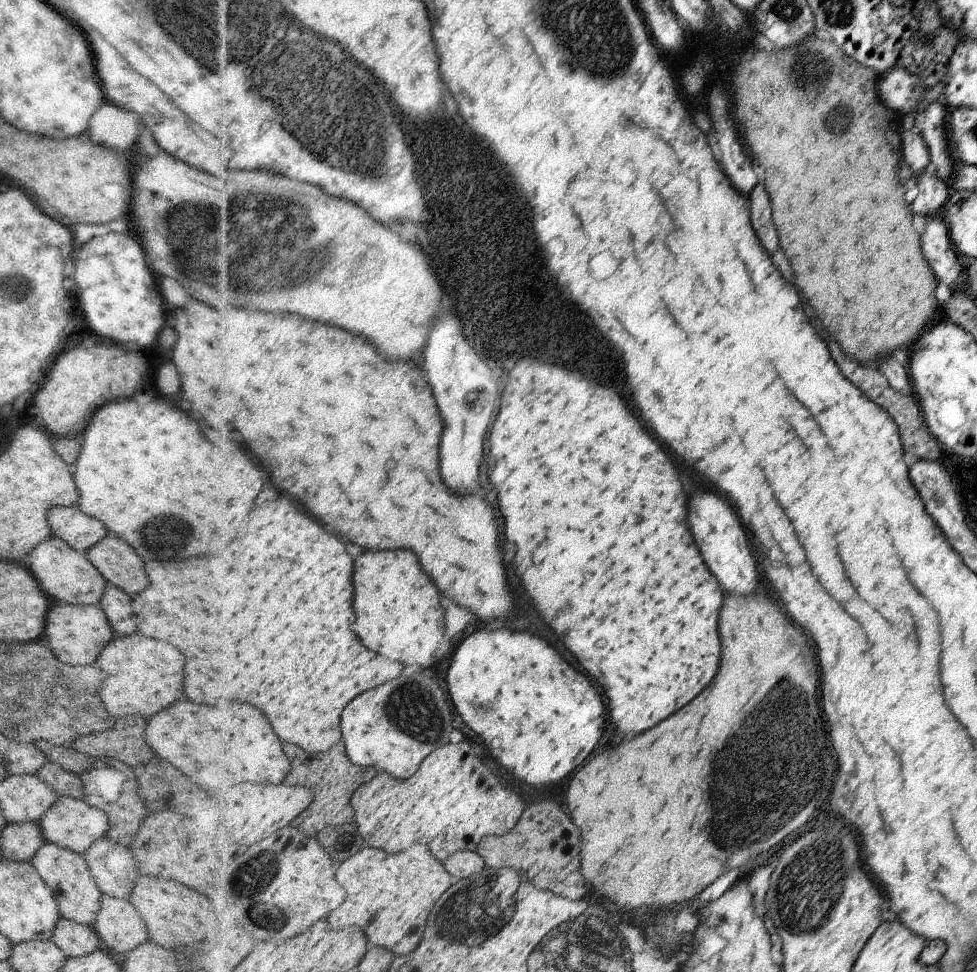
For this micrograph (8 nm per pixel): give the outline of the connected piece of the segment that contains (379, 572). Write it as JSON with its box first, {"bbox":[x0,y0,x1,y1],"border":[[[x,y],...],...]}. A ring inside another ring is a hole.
{"bbox":[356,550,452,668],"border":[[[386,550],[386,552],[366,552],[356,558],[356,634],[364,644],[374,652],[390,656],[406,666],[420,664],[424,668],[436,664],[438,652],[452,638],[446,628],[446,610],[442,604],[442,590],[432,580],[430,574],[424,572],[420,558],[412,550]]]}

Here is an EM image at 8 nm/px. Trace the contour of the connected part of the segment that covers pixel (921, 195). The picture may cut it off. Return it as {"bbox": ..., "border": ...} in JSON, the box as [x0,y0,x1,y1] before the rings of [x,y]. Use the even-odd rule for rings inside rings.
{"bbox":[914,170,951,216],"border":[[[924,170],[916,179],[918,185],[918,195],[914,208],[918,216],[934,216],[936,214],[943,215],[944,204],[948,202],[951,192],[948,183],[942,178],[938,178],[936,172],[928,172]]]}

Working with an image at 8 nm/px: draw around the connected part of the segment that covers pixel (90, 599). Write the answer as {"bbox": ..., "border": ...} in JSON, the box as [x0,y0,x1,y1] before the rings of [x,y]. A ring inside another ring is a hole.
{"bbox":[24,536,108,605],"border":[[[51,536],[43,540],[29,552],[24,563],[35,576],[42,592],[45,592],[53,603],[98,605],[108,586],[107,580],[92,566],[84,552],[76,552],[58,537]]]}

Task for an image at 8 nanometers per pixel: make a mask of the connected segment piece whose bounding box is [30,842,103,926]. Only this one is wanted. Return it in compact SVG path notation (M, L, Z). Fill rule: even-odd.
M45 842L42 848L39 848L34 854L30 863L53 892L57 900L59 915L68 920L92 926L100 910L100 899L103 892L98 888L88 868L85 853L80 854L62 848L58 844Z

